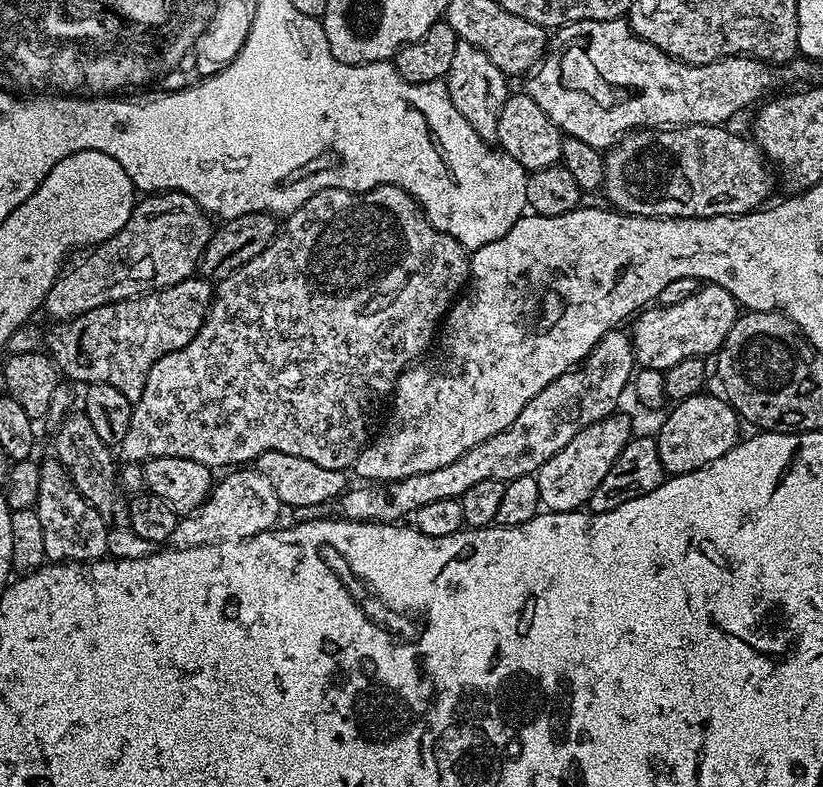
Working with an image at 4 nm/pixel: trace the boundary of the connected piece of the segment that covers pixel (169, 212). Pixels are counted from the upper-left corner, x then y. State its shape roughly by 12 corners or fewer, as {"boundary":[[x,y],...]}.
{"boundary":[[184,193],[141,199],[47,292],[67,322],[189,279],[211,217]]}

